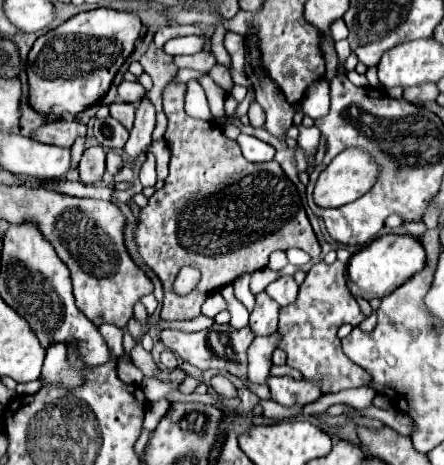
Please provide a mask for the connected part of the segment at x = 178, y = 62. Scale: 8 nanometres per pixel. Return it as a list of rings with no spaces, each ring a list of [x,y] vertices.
[[[197,52],[193,56],[175,56],[175,66],[177,68],[191,68],[199,72],[209,72],[215,66],[215,56],[213,52]]]

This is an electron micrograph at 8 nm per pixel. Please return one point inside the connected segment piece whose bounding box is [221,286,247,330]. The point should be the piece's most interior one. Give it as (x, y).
(238, 312)

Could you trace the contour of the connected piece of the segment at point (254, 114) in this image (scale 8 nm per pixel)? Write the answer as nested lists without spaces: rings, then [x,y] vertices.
[[[253,102],[249,108],[249,120],[251,120],[251,126],[257,126],[257,128],[265,124],[265,112],[257,102]]]

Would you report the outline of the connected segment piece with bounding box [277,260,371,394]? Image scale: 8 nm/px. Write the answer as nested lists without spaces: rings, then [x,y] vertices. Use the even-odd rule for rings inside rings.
[[[339,260],[331,266],[327,266],[325,262],[315,264],[307,272],[305,282],[299,286],[297,300],[279,310],[277,332],[281,340],[277,348],[281,348],[287,354],[287,366],[299,370],[305,376],[305,380],[319,384],[323,394],[367,386],[371,382],[371,374],[367,374],[361,366],[353,364],[343,354],[341,340],[337,336],[337,328],[341,324],[361,324],[367,318],[355,302],[353,294],[349,292],[345,272],[347,266]]]

